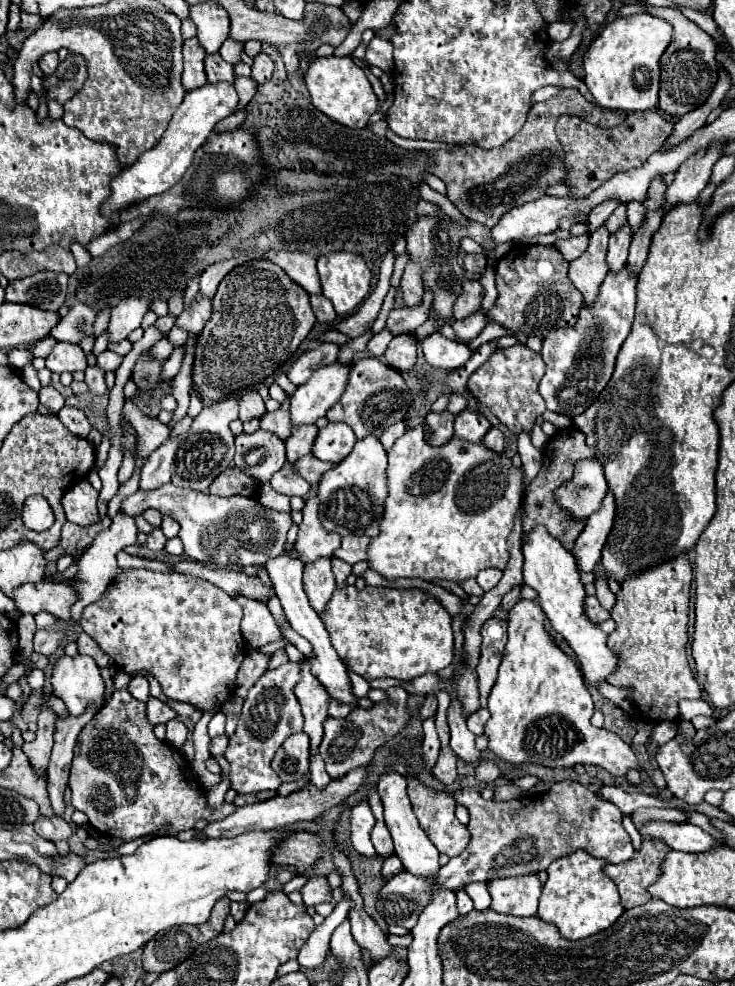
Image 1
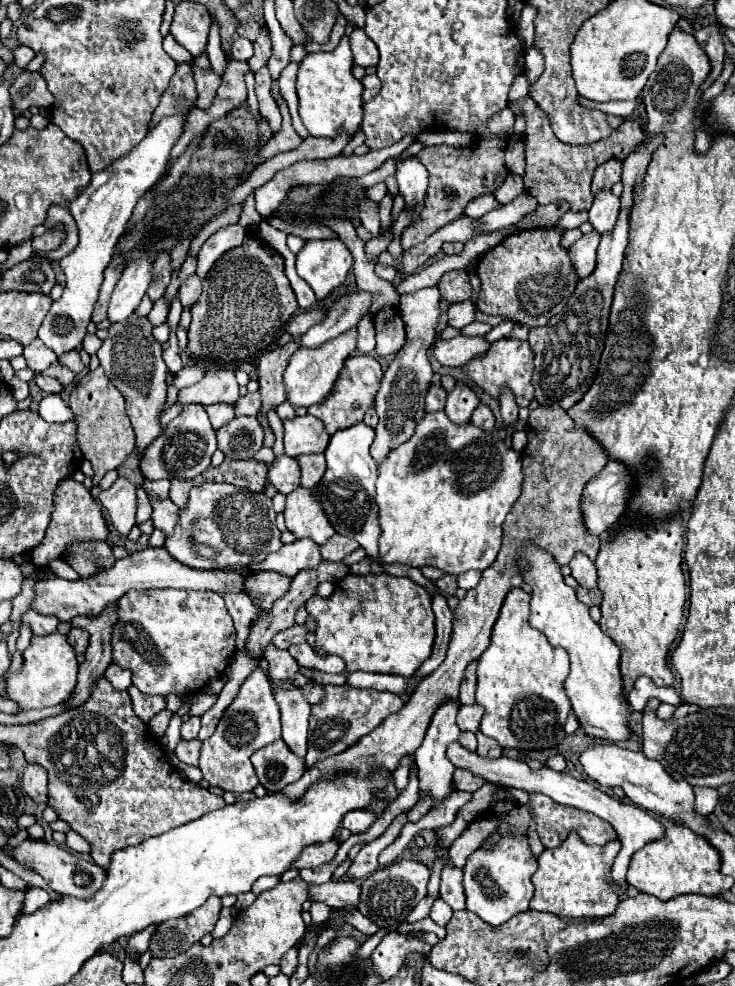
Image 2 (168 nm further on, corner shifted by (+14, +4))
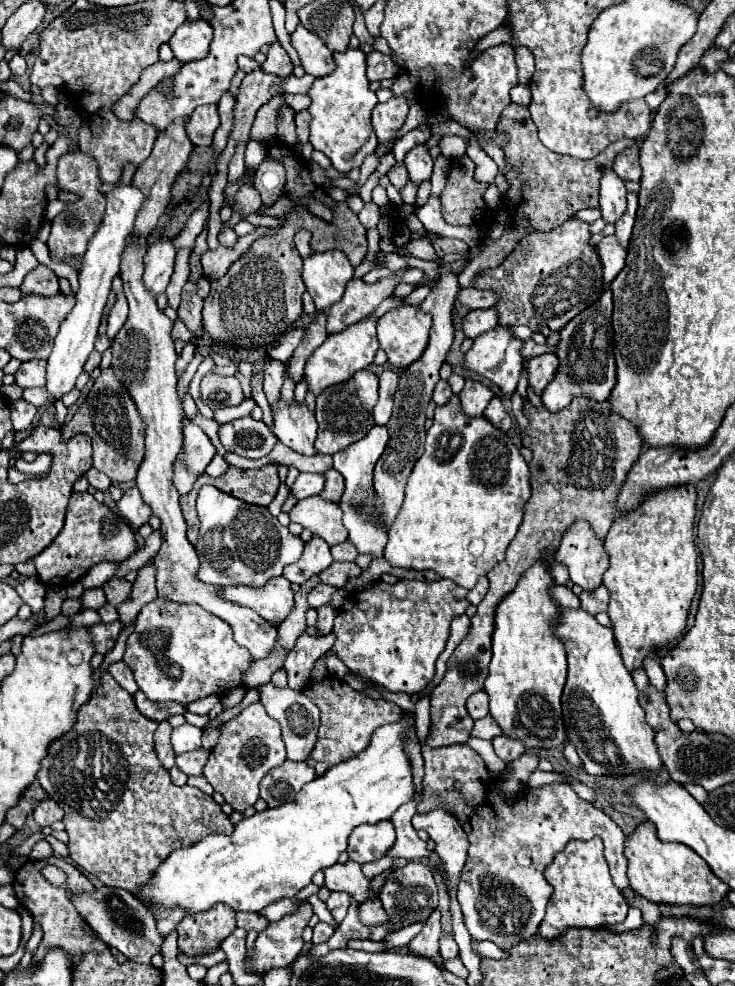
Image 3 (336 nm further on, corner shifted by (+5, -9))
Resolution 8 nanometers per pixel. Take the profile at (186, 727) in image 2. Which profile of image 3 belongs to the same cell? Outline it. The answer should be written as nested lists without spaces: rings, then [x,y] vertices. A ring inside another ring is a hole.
[[[189,723],[175,727],[173,733],[171,733],[171,747],[173,747],[175,755],[199,749],[201,747],[201,729],[197,729]]]

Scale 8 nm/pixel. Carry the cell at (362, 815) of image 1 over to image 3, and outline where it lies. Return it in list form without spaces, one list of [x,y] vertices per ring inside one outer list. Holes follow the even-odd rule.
[[[381,821],[373,825],[361,825],[349,837],[349,859],[365,865],[371,861],[379,861],[387,855],[387,851],[395,845],[395,829],[391,821]]]

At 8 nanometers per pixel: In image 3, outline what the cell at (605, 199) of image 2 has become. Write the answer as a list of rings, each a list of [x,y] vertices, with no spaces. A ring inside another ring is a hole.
[[[607,171],[601,177],[601,195],[599,195],[601,213],[603,213],[605,221],[615,223],[623,215],[625,195],[627,195],[627,189],[625,189],[623,181],[619,179],[619,175],[615,171]]]

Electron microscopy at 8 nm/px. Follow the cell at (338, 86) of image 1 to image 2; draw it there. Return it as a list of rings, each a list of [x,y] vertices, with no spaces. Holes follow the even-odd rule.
[[[348,36],[342,38],[340,46],[332,52],[316,52],[308,54],[300,62],[296,92],[300,98],[300,118],[306,130],[312,136],[328,136],[336,138],[338,130],[344,128],[348,132],[356,132],[362,122],[362,82],[352,76],[352,52],[348,44]]]

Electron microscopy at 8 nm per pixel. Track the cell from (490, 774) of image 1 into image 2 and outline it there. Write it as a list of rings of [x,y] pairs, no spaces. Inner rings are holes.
[[[476,734],[478,736],[478,748],[476,748],[476,754],[482,756],[482,758],[500,758],[502,756],[502,750],[500,746],[496,746],[496,742],[492,742],[490,738],[484,738],[482,734]]]

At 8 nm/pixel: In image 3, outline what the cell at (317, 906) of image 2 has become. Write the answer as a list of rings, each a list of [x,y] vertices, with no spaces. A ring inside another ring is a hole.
[[[319,921],[315,927],[313,927],[313,943],[323,943],[323,941],[327,941],[331,935],[333,935],[333,927],[329,925],[329,923],[323,923],[323,921]]]

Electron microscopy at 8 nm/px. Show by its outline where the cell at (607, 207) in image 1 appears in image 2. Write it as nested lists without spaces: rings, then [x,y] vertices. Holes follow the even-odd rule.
[[[612,160],[608,164],[598,166],[592,180],[592,194],[598,194],[600,190],[610,190],[616,182],[620,182],[620,174],[622,174],[620,160]]]

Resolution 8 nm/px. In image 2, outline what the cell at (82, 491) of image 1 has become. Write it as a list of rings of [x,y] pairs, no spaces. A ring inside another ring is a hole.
[[[64,478],[58,482],[58,488],[54,492],[52,520],[50,520],[50,526],[46,530],[44,540],[32,550],[32,562],[40,568],[46,568],[46,564],[52,558],[62,556],[66,544],[80,542],[80,540],[106,540],[106,536],[108,536],[108,528],[102,518],[98,502],[90,496],[90,492],[84,488],[84,484],[80,484],[72,478]]]

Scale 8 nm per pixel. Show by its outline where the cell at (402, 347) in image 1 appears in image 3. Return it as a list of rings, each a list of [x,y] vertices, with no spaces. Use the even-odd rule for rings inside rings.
[[[401,305],[387,311],[377,325],[377,335],[389,363],[403,369],[415,363],[427,347],[429,329],[431,315],[421,311],[421,307]]]

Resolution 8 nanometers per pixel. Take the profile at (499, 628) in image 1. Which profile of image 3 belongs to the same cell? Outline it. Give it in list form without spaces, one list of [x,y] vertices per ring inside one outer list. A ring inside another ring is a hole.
[[[477,691],[467,699],[467,713],[471,715],[473,721],[477,721],[489,713],[489,703],[487,703],[485,691]]]

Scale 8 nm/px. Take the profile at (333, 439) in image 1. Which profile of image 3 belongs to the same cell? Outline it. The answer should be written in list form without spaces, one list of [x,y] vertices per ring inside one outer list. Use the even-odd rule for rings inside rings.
[[[279,397],[271,405],[271,413],[273,433],[281,443],[297,453],[315,455],[313,443],[317,437],[317,421],[305,403],[297,403],[295,399],[291,403],[285,403],[285,399]]]

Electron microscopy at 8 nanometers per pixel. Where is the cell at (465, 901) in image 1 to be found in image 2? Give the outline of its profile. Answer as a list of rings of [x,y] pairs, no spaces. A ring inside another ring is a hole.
[[[436,900],[434,902],[434,906],[432,906],[432,910],[430,910],[430,918],[438,924],[438,926],[446,926],[448,924],[448,920],[452,918],[452,908],[444,902],[444,900]]]

